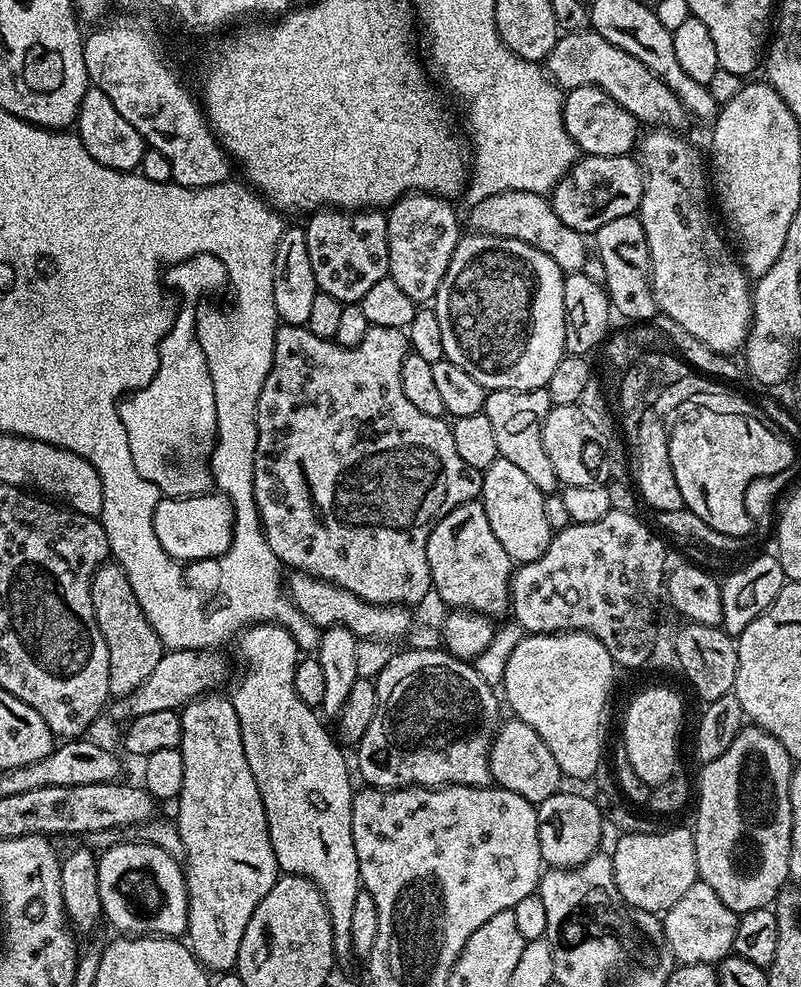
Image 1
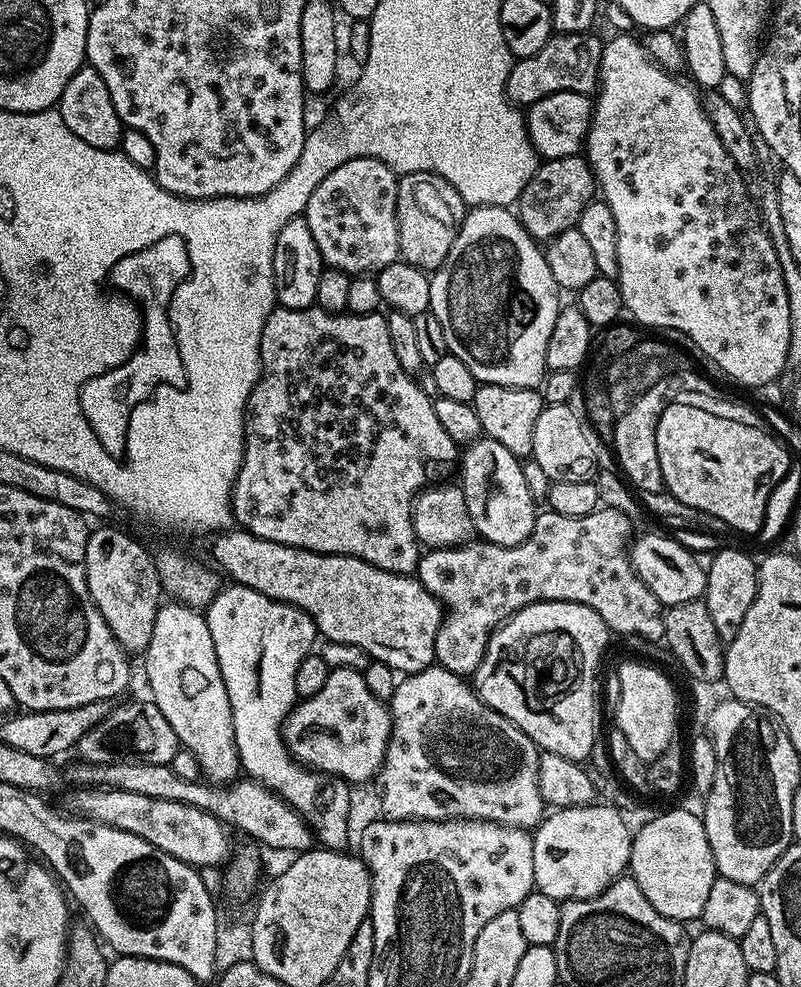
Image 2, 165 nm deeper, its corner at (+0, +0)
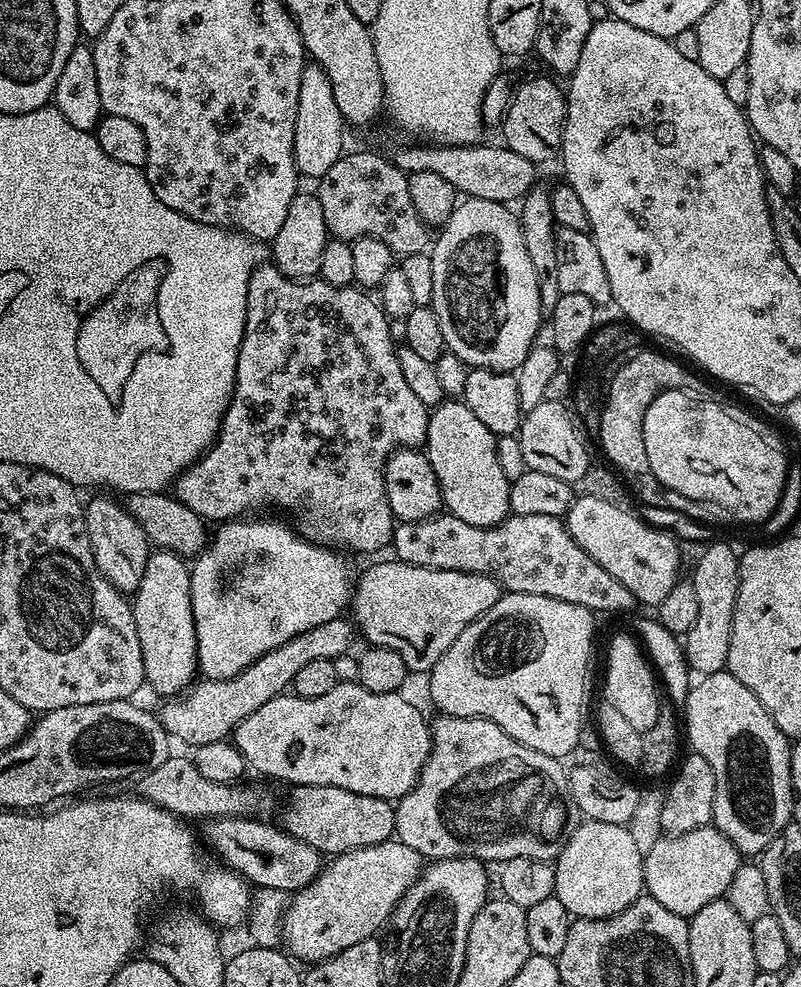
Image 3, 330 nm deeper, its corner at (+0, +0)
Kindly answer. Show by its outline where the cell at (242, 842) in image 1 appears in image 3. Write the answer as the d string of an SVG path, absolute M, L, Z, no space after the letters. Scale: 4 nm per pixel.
M156 550L146 562L141 584L130 603L138 642L142 646L142 662L147 687L161 692L161 697L171 698L187 689L197 679L196 623L190 598L192 577L185 557L176 552Z

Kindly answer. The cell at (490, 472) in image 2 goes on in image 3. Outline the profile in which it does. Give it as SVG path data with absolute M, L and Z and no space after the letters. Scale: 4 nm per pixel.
M446 398L428 413L428 429L423 447L440 483L440 499L443 507L451 515L462 518L462 522L470 522L470 526L492 528L508 519L510 515L512 486L506 474L502 474L502 466L498 466L497 439L490 430L486 430L486 425L474 415L474 410L470 410L470 406L464 404L463 399Z

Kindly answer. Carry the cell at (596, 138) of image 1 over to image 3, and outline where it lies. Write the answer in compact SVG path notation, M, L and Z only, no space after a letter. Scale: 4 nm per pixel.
M551 75L536 76L524 85L517 87L508 103L508 113L504 116L502 131L503 143L523 158L528 158L537 166L543 160L557 159L562 134L564 133L564 115L566 114L566 92Z

